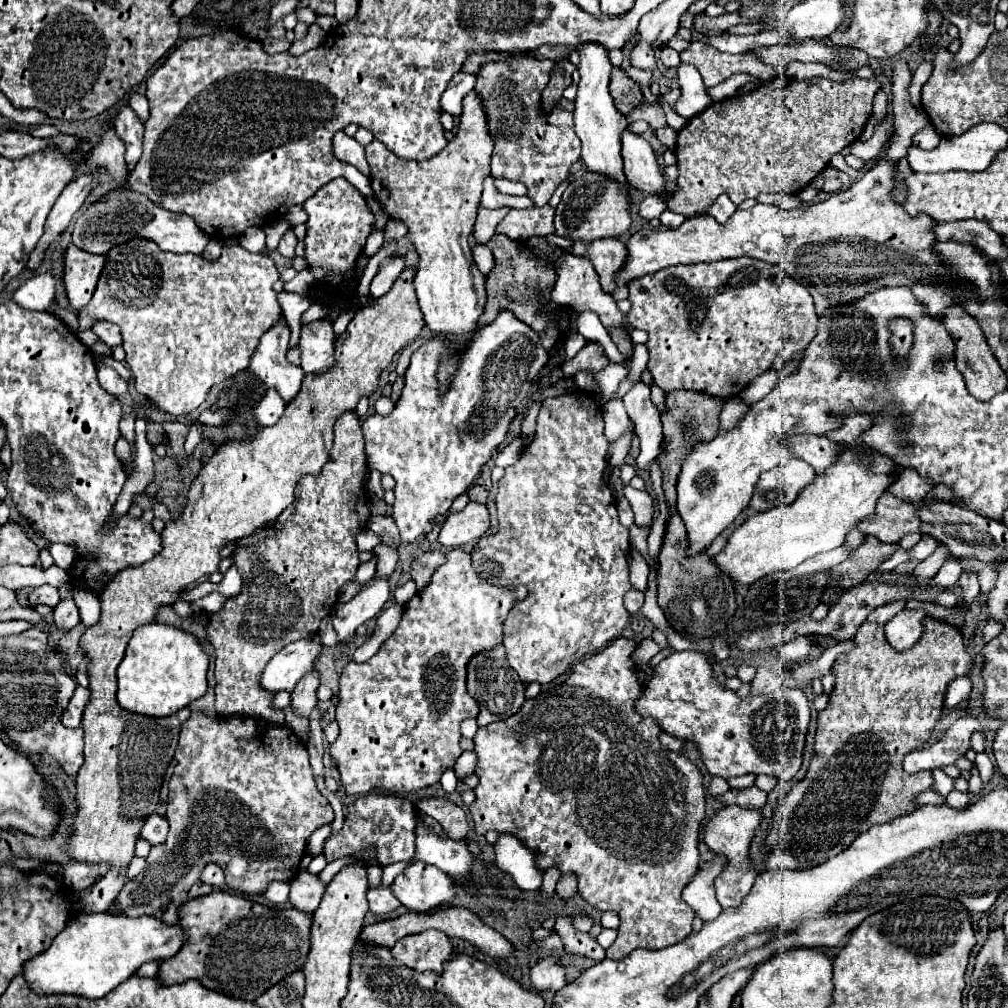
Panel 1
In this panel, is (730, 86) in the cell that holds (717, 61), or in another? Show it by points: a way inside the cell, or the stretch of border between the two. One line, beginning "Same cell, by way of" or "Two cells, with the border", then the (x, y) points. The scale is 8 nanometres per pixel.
Two cells, with the border (707, 88), (716, 87), (716, 85), (720, 85), (720, 83), (724, 83), (733, 75), (738, 74), (746, 74), (755, 77), (756, 80)

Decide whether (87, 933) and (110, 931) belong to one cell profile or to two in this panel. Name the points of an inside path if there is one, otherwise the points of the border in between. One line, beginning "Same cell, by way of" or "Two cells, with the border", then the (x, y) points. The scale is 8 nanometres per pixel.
Same cell, by way of (99, 930)

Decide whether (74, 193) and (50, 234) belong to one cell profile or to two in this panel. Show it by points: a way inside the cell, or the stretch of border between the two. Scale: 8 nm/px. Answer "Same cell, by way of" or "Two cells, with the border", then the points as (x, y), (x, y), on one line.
Same cell, by way of (58, 220)

